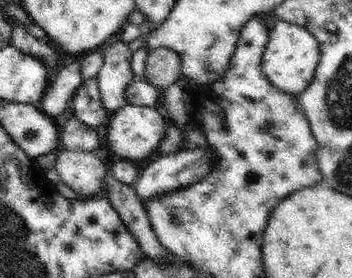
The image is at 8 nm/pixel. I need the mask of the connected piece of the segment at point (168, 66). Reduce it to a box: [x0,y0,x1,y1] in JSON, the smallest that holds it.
[145,47,182,88]

